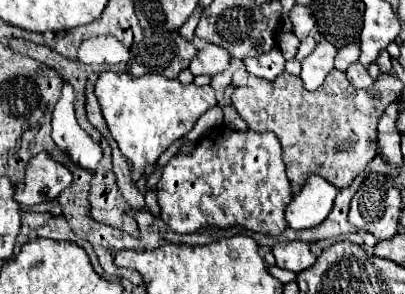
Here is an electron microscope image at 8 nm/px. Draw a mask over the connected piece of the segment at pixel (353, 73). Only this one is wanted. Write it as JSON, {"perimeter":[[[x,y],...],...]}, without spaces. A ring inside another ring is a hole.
{"perimeter":[[[360,62],[352,64],[352,66],[346,70],[346,76],[348,76],[348,80],[350,80],[354,86],[358,86],[358,88],[368,88],[368,86],[372,86],[372,82],[374,82],[374,78],[368,76],[368,72],[364,70],[364,66],[362,66]]]}

